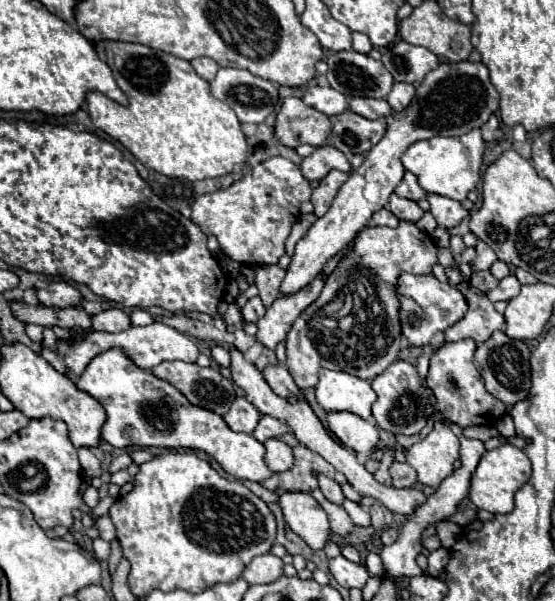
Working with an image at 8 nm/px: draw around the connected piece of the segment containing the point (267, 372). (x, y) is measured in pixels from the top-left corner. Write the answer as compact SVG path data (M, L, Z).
M283 364L267 366L267 368L263 370L263 376L265 376L267 384L271 386L271 390L273 390L275 394L279 394L279 396L283 396L283 398L289 398L289 396L295 394L295 396L299 396L299 398L303 400L301 390L295 386L289 370L287 370Z

